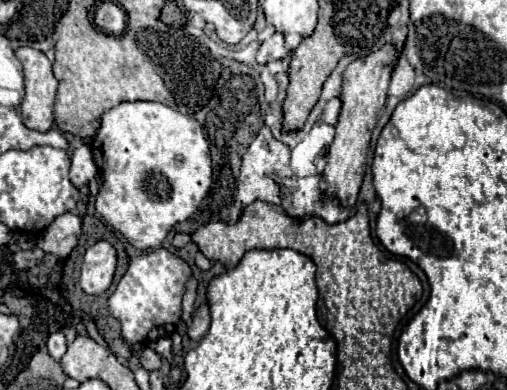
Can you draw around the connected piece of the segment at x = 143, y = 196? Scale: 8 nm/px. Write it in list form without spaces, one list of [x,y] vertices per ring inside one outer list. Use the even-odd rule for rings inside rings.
[[[122,102],[108,110],[92,140],[92,154],[104,176],[96,212],[138,250],[158,248],[174,224],[196,212],[212,186],[214,162],[204,128],[160,102]]]

